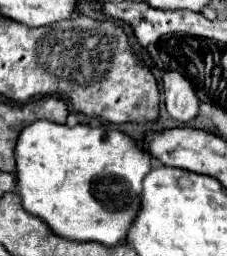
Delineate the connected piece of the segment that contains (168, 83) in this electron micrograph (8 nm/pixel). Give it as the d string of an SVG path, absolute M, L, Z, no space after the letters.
M165 71L163 75L163 95L169 115L181 123L195 119L199 111L199 99L191 83L177 71Z

